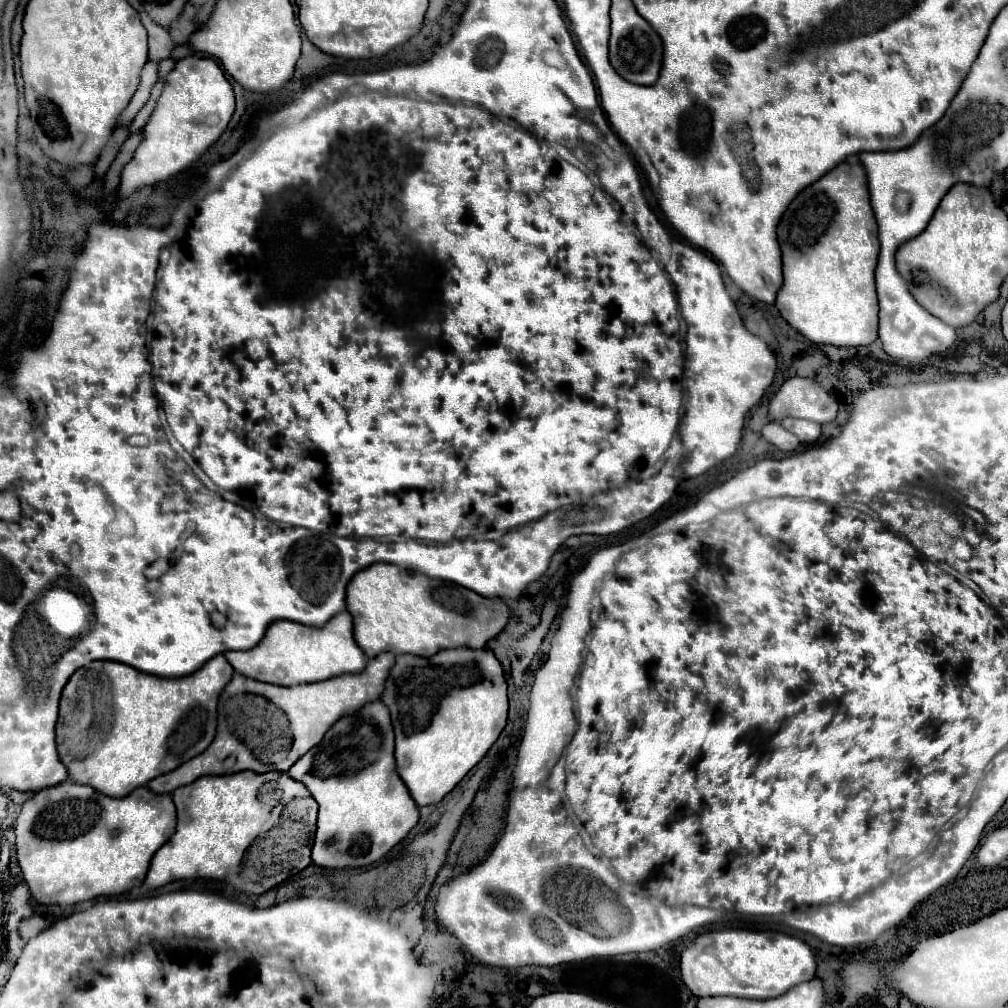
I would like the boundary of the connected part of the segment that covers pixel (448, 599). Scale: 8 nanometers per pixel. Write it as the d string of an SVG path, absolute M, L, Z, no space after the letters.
M376 563L348 583L348 611L356 621L354 637L368 659L390 651L432 657L442 649L484 649L506 625L510 607L504 599L488 599L470 589L454 591L442 581L430 581L418 571Z

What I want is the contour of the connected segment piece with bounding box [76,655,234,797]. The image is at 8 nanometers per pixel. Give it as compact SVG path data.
M224 655L212 657L204 669L180 679L160 679L116 661L92 661L88 681L98 681L96 671L104 671L112 681L112 733L92 757L76 761L76 783L90 785L108 797L126 797L136 787L204 753L216 737L220 693L234 675Z

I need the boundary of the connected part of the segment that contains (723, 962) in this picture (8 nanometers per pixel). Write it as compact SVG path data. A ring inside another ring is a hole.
M722 929L698 935L694 943L682 951L680 971L682 981L696 997L732 995L770 999L812 979L816 973L816 959L802 939L782 931Z

